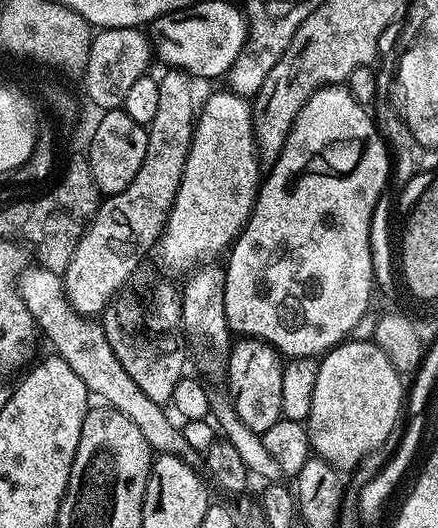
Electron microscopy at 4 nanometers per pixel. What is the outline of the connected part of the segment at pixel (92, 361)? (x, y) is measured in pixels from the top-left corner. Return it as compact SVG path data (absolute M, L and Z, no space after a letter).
M33 265L18 278L17 291L21 294L21 300L26 309L31 313L34 324L53 342L52 350L60 355L75 374L83 380L83 385L94 395L102 395L104 402L114 411L123 413L135 425L139 425L139 433L148 441L154 452L166 455L178 455L182 461L196 464L199 453L187 445L180 426L165 416L166 408L162 404L151 401L143 394L135 381L119 365L119 357L111 349L111 345L105 336L105 328L100 322L92 318L80 315L69 303L65 296L65 284L62 276L40 265Z

